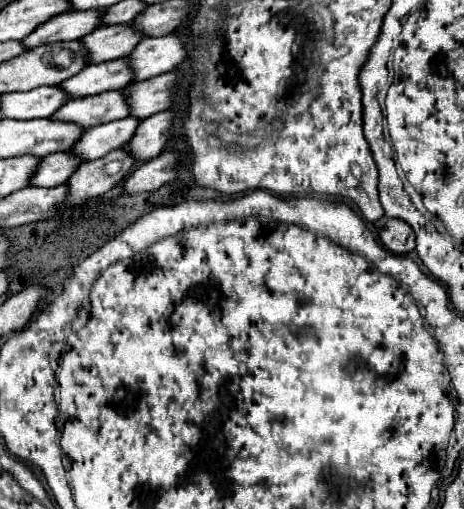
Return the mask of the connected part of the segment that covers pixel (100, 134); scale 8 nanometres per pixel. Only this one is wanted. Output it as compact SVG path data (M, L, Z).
M125 117L119 121L111 121L111 123L103 123L103 125L85 129L83 137L71 149L71 153L81 157L83 161L99 159L99 157L107 155L109 151L121 149L123 145L127 145L133 139L137 127L139 127L137 119Z

